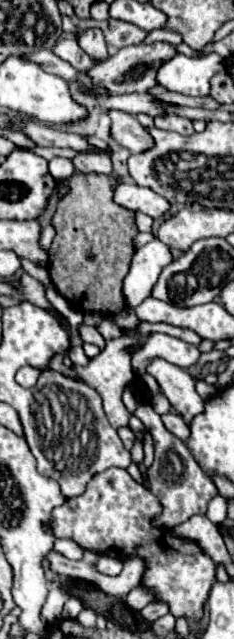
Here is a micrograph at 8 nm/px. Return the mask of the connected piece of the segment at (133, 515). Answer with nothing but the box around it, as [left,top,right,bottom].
[44,467,216,623]

